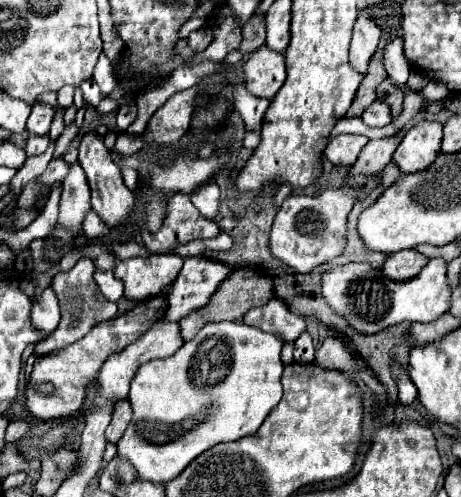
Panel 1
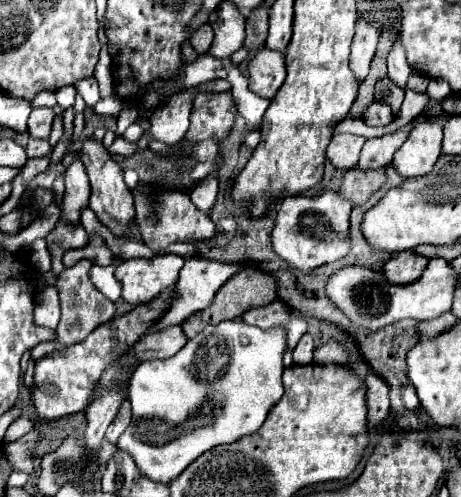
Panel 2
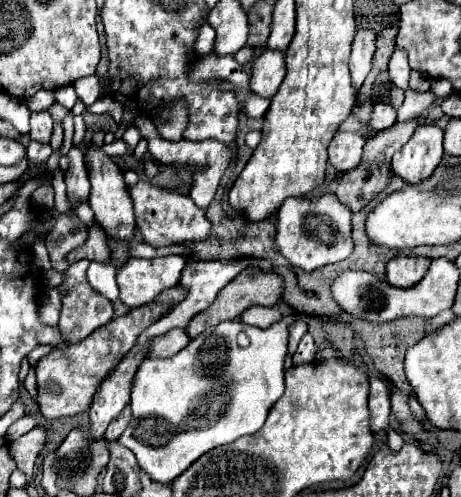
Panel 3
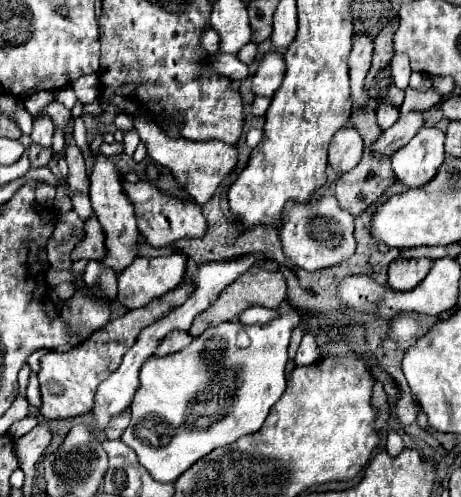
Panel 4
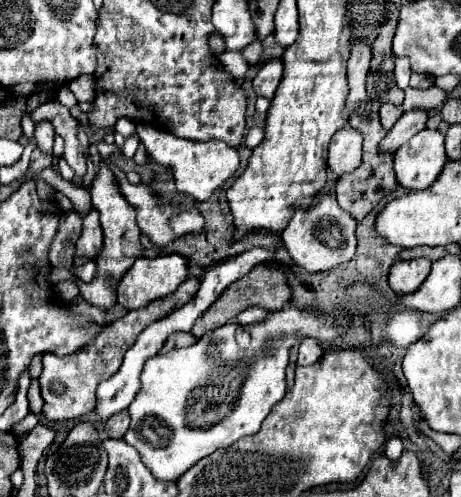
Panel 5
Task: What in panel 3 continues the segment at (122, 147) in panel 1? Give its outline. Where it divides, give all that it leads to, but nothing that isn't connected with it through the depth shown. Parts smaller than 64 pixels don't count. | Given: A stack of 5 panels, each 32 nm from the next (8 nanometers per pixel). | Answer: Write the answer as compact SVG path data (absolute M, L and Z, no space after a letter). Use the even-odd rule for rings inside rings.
M116 140L116 142L112 142L112 144L102 144L102 150L104 150L104 154L108 154L108 156L128 154L128 148L126 148L126 142L124 142L124 140Z

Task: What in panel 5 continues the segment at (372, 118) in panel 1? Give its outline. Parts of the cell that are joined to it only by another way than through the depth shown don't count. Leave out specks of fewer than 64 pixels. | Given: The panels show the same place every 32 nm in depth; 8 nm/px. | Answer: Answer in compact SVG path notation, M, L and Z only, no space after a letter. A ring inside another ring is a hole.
M382 104L382 108L380 108L380 122L382 122L382 126L386 130L390 130L396 124L396 120L402 116L402 112L404 112L402 104L400 106L396 106L396 104Z

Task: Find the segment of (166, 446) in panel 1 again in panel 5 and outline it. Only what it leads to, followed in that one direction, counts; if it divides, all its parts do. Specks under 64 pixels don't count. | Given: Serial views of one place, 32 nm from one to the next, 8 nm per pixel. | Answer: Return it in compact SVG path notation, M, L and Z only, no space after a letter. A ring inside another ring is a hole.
M290 306L270 312L264 320L246 326L244 340L240 338L244 326L230 322L212 332L206 332L196 344L188 348L176 348L172 352L148 358L140 374L140 390L128 406L132 424L124 440L140 452L142 462L158 480L178 480L204 456L210 456L220 448L228 448L242 436L250 436L260 430L262 420L268 416L272 406L286 394L286 366L290 348L296 342L302 342L304 338L314 338L322 344L332 342L348 332L352 320L354 316L344 308L312 310Z

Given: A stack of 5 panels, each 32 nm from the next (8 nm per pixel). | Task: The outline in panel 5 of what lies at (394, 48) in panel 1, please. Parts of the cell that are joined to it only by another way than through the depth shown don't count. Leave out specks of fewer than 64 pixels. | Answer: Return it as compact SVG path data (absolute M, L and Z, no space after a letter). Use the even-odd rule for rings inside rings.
M394 58L396 62L396 68L394 68L394 78L396 78L396 84L400 90L406 90L408 88L408 80L410 80L410 62L408 58Z

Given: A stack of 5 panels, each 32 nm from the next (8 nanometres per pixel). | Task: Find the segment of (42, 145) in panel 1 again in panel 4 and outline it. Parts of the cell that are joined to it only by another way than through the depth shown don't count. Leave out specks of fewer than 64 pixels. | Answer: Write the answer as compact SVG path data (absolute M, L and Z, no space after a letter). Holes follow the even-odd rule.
M38 144L30 146L30 166L32 168L44 168L52 160L52 150L50 148L40 148Z

